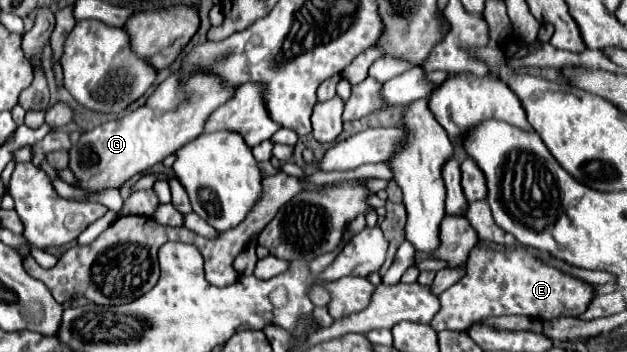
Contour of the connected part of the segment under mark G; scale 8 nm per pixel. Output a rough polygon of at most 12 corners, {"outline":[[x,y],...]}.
{"outline":[[179,72],[135,112],[79,136],[75,186],[121,188],[201,134],[233,96]]}

